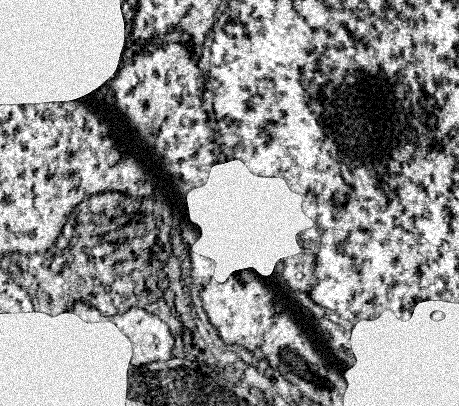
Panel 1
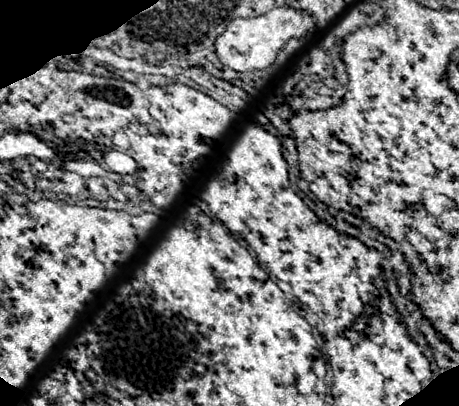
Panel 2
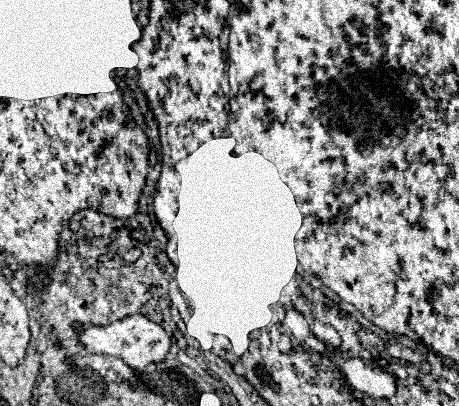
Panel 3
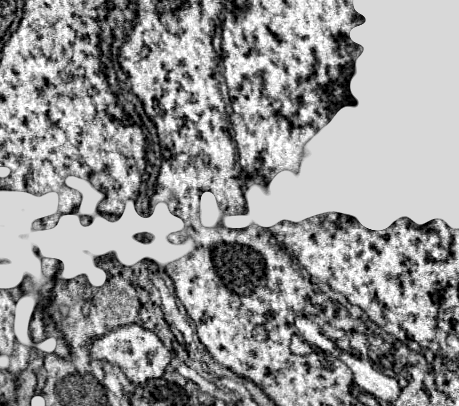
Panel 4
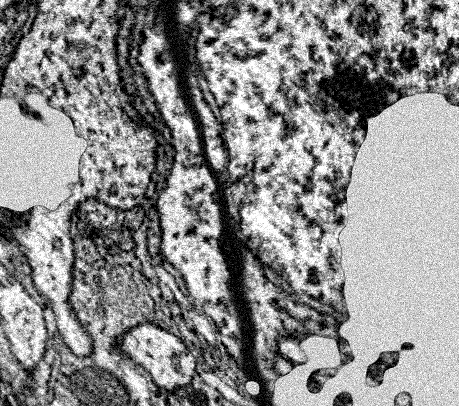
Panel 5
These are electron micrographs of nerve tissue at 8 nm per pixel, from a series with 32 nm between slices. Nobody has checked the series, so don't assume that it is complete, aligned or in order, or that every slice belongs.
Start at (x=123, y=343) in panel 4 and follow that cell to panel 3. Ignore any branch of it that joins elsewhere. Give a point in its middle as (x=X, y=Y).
(x=142, y=342)

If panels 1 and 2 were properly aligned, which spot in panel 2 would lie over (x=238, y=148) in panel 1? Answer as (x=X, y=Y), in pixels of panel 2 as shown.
(x=234, y=256)

